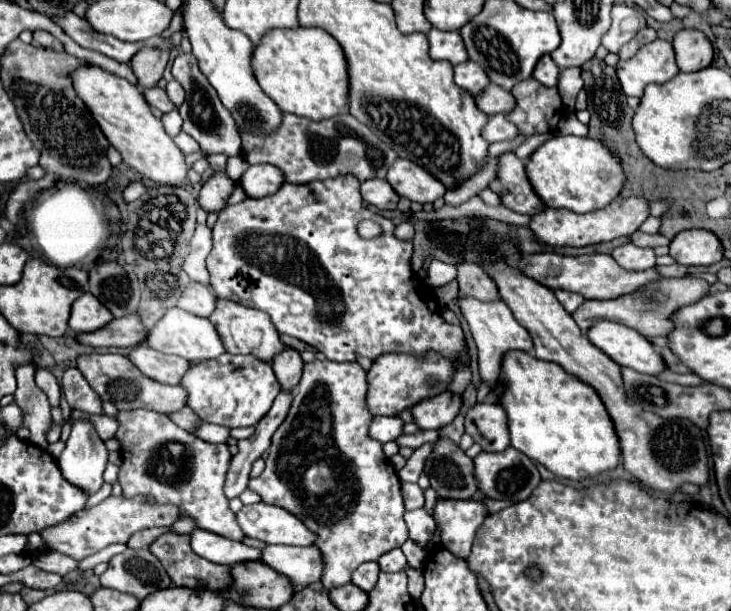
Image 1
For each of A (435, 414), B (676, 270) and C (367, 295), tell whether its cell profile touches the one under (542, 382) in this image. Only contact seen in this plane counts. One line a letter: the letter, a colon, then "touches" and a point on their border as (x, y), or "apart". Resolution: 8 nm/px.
A: apart
B: apart
C: apart

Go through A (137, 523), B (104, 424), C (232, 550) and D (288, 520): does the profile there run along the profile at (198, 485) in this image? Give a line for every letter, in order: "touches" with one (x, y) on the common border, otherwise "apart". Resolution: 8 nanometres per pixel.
A: touches (152, 502)
B: touches (118, 426)
C: touches (217, 534)
D: touches (238, 525)

